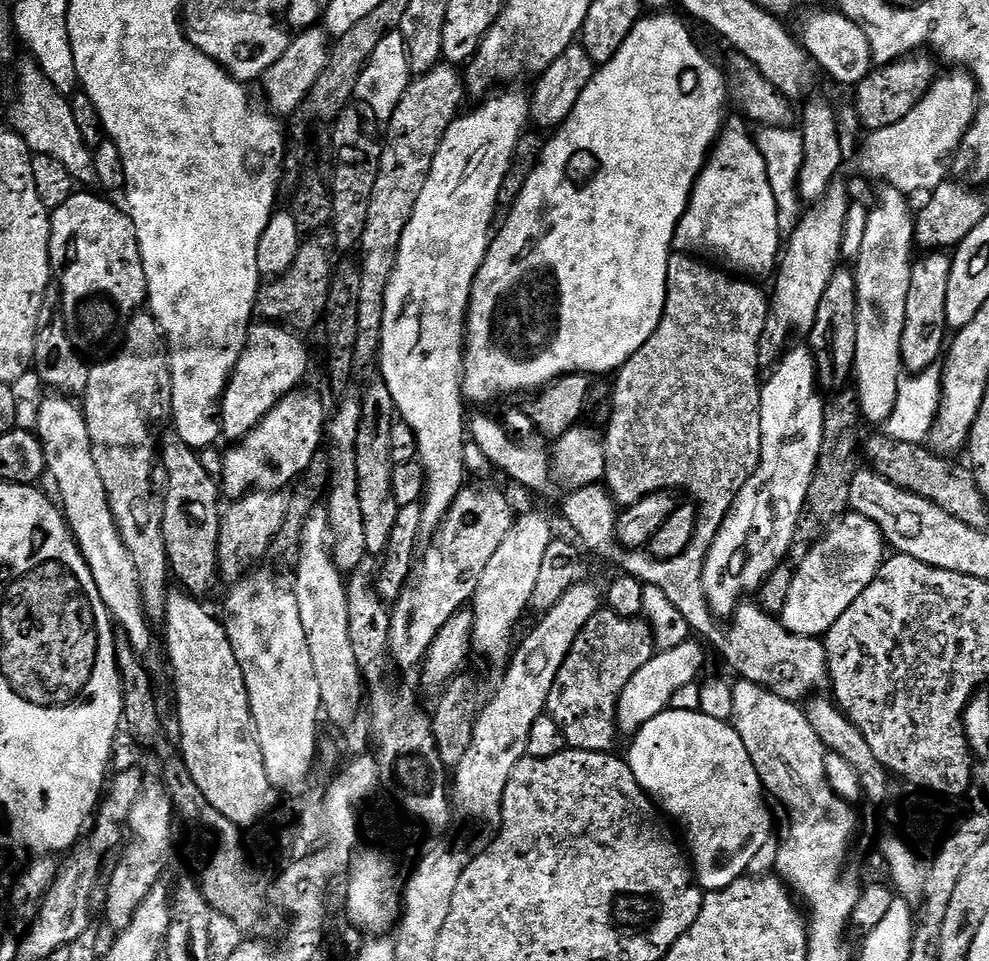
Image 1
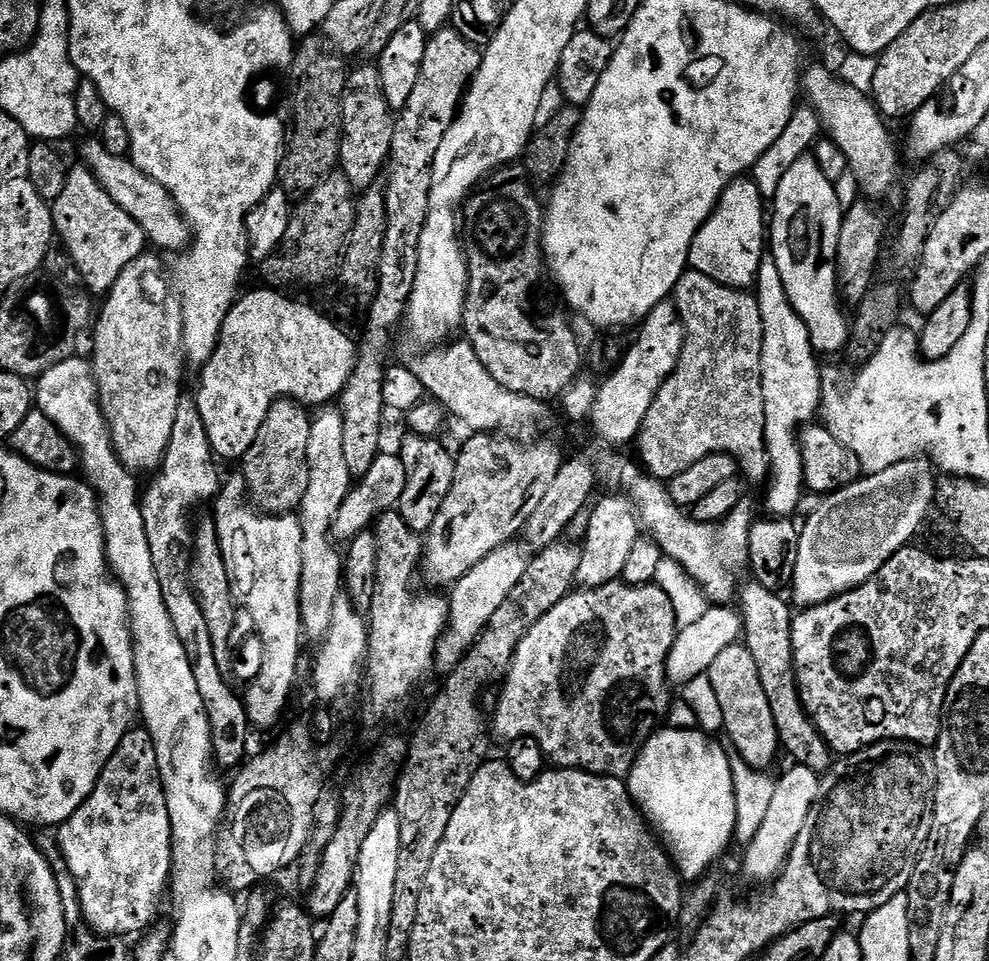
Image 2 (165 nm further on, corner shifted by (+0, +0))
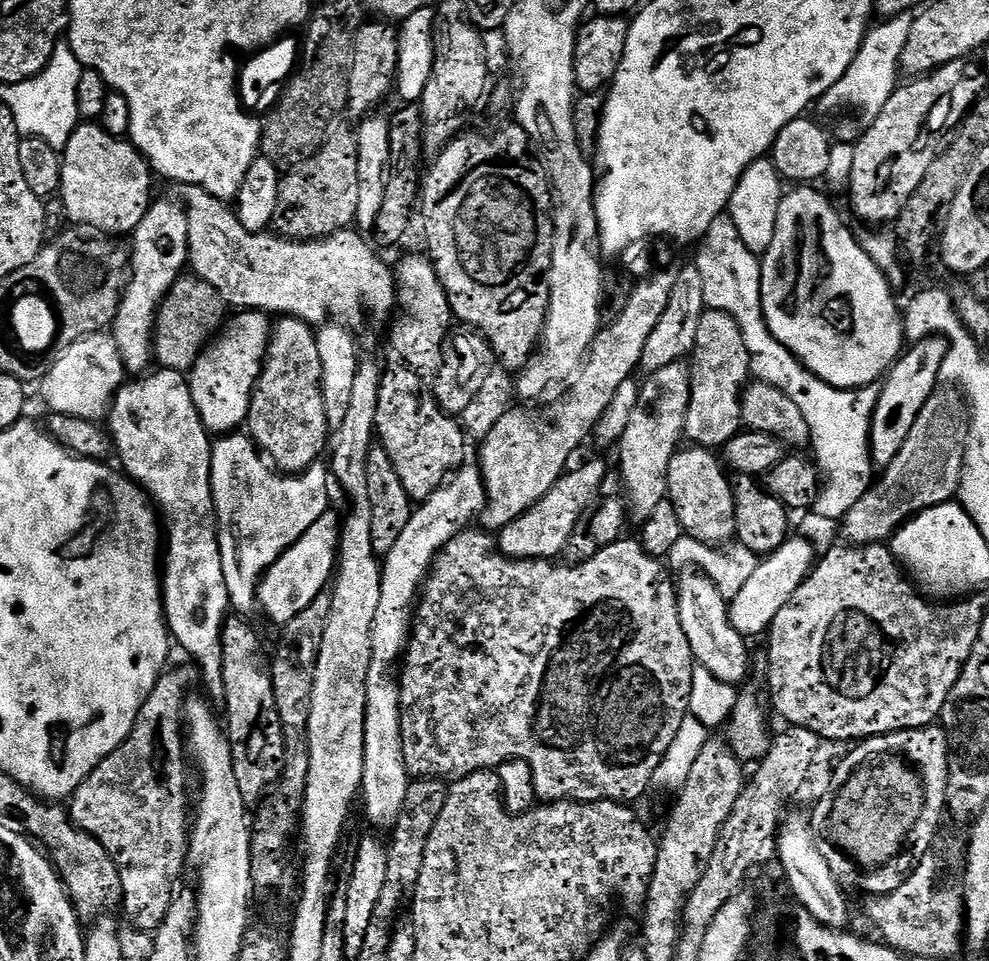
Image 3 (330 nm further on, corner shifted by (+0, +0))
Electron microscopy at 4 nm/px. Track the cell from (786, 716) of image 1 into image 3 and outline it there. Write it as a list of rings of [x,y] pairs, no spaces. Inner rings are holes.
[[[688,570],[683,573],[684,576],[678,580],[676,590],[676,601],[680,611],[680,621],[682,630],[686,630],[686,638],[692,647],[692,654],[695,663],[699,667],[710,670],[716,678],[733,686],[740,686],[749,679],[750,675],[750,649],[748,650],[745,637],[740,635],[740,631],[732,625],[732,619],[728,613],[730,604],[725,600],[724,595],[718,590],[718,586],[709,576],[703,575],[695,570]]]

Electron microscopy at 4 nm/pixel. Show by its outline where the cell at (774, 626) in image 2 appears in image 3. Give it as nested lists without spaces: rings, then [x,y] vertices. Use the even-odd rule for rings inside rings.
[[[684,446],[674,454],[674,458],[670,458],[667,499],[678,510],[685,533],[698,538],[698,542],[724,546],[729,543],[728,539],[731,541],[735,537],[736,503],[732,480],[721,457],[713,449]]]

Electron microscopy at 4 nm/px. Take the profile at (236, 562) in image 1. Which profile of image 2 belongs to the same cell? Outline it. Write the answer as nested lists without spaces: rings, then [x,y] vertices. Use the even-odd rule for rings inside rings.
[[[278,400],[270,407],[254,444],[242,459],[242,475],[248,484],[248,495],[259,511],[265,514],[292,514],[299,509],[302,498],[306,498],[306,486],[310,486],[306,446],[311,425],[309,409],[296,400]]]

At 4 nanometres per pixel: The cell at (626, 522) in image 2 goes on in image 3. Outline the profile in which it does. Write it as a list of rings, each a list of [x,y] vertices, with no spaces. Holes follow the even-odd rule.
[[[679,360],[670,362],[670,366],[662,366],[662,370],[647,373],[646,379],[641,383],[638,406],[634,406],[630,414],[626,434],[622,434],[618,441],[618,471],[634,501],[631,519],[637,522],[648,520],[650,514],[654,514],[654,506],[668,495],[670,458],[674,458],[682,444],[692,394],[692,370],[684,360]]]

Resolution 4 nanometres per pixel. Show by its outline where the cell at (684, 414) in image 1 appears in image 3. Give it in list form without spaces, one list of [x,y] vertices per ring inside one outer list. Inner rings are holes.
[[[704,311],[702,322],[698,324],[698,338],[690,357],[690,367],[692,370],[692,394],[688,413],[686,414],[684,436],[687,439],[692,439],[689,441],[693,445],[716,450],[727,444],[730,438],[734,438],[742,431],[740,401],[752,376],[752,359],[746,348],[746,338],[734,317],[725,312]]]

